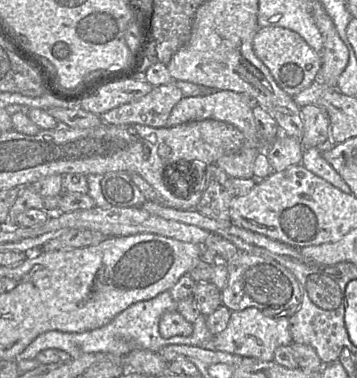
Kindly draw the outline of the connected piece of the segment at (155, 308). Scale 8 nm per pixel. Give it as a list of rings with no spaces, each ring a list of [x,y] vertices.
[[[164,291],[156,297],[132,304],[119,313],[108,324],[82,333],[68,333],[48,331],[36,337],[17,357],[17,360],[32,360],[37,354],[46,349],[58,349],[68,353],[71,359],[77,359],[82,355],[105,352],[117,356],[124,356],[134,349],[144,349],[158,352],[167,345],[200,346],[204,341],[212,339],[213,335],[206,326],[206,317],[201,316],[193,323],[193,332],[190,336],[173,336],[164,338],[159,332],[161,316],[166,312],[177,311],[178,302],[175,301],[170,291]]]

